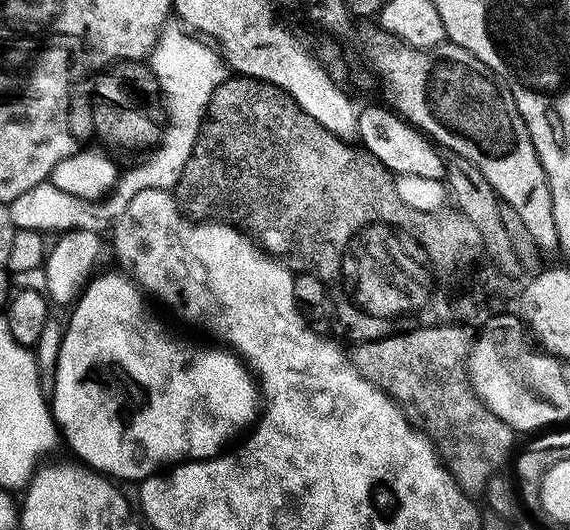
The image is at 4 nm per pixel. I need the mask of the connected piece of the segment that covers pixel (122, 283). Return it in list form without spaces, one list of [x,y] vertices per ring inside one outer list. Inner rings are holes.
[[[109,271],[106,275],[98,274],[96,277],[90,278],[87,286],[80,292],[79,298],[72,304],[71,310],[73,310],[73,316],[69,319],[69,324],[65,327],[65,336],[61,339],[61,348],[57,351],[57,368],[53,371],[53,395],[51,391],[51,410],[53,412],[53,418],[55,420],[56,426],[59,428],[60,434],[69,442],[69,447],[74,451],[76,458],[80,460],[84,466],[106,476],[112,477],[114,480],[122,481],[121,479],[134,479],[134,481],[140,481],[146,479],[148,475],[154,474],[158,469],[164,468],[166,465],[176,465],[182,461],[204,461],[211,459],[222,454],[221,446],[232,437],[236,431],[244,432],[246,428],[250,426],[258,418],[259,415],[259,384],[252,371],[249,370],[248,366],[232,350],[226,349],[221,345],[212,345],[213,347],[196,347],[193,343],[188,343],[185,339],[176,339],[155,316],[149,312],[149,307],[145,304],[146,296],[143,294],[140,287],[133,282],[132,278],[128,274],[120,273],[121,275],[116,275],[115,272]],[[177,419],[190,419],[193,422],[193,427],[188,427],[185,423],[180,423]],[[209,423],[213,427],[217,427],[217,431],[209,431]]]

